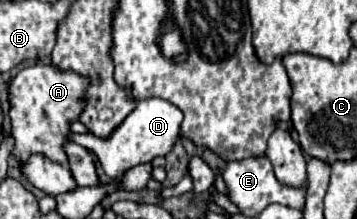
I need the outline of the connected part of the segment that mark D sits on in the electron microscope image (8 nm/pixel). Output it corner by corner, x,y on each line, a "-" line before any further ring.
147,98
137,104
137,108
117,126
117,130
107,138
93,138
91,134
69,134
71,142
85,144
85,148
93,150
105,170
105,174
113,180
117,180
129,166
137,166
137,162
151,162
155,156
165,156
171,152
175,146
179,132
181,132
181,122
183,122
183,112
161,98

